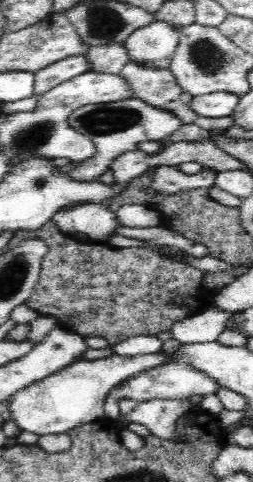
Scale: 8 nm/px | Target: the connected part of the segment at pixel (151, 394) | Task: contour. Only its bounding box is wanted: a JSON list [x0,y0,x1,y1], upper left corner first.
[101,363,222,422]

